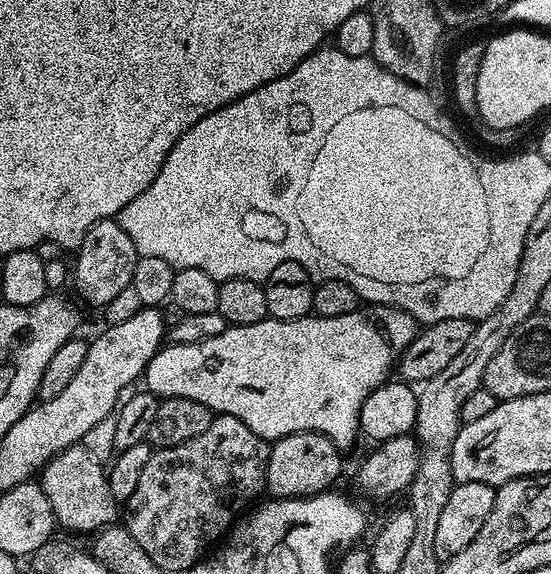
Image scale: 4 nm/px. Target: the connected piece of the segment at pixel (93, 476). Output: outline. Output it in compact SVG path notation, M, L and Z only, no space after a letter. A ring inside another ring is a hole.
M83 443L70 446L58 453L44 471L39 473L40 489L50 498L50 506L56 515L57 525L72 532L95 534L101 528L115 525L118 502L110 494L110 482L105 465Z

